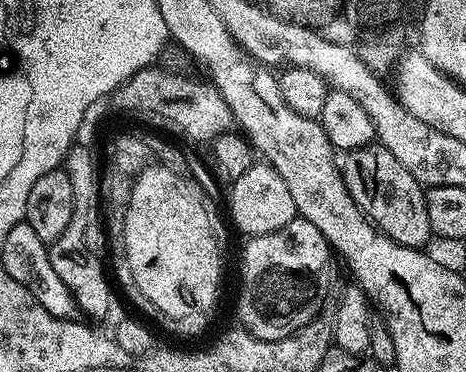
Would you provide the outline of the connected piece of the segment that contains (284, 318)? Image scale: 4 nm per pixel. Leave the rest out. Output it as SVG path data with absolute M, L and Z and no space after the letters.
M299 215L290 223L286 223L286 227L278 227L278 231L248 237L245 242L244 254L240 257L240 298L236 301L239 324L258 339L286 339L299 331L303 325L313 321L329 300L328 288L332 285L334 250L322 235L322 231L314 227L314 223Z

